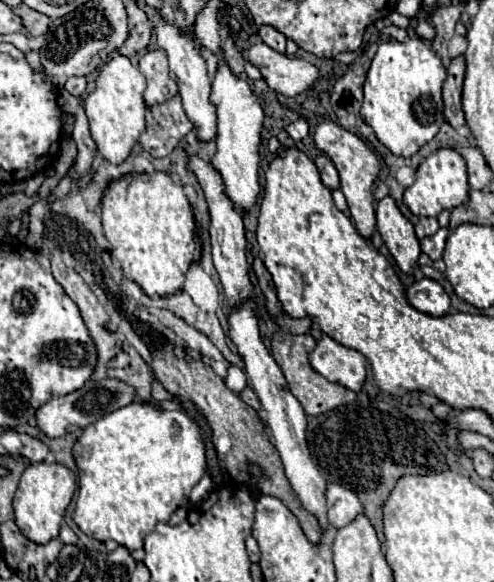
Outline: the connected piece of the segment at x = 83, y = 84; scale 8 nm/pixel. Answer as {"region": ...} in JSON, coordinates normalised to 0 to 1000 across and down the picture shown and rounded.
{"region":[[[144,132],[136,143],[132,143],[132,156],[140,156],[148,167],[164,167],[176,153],[176,136],[172,132]]]}

